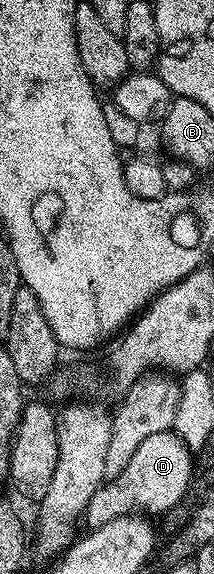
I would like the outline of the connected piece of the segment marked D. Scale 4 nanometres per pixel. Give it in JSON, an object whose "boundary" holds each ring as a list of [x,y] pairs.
{"boundary":[[[177,432],[152,434],[152,438],[144,438],[144,442],[136,446],[136,454],[132,454],[128,466],[124,466],[118,476],[107,479],[96,494],[92,494],[84,513],[85,523],[90,523],[89,527],[95,529],[121,516],[166,512],[176,507],[186,492],[191,491],[190,478],[193,474],[191,449],[186,447]]]}

